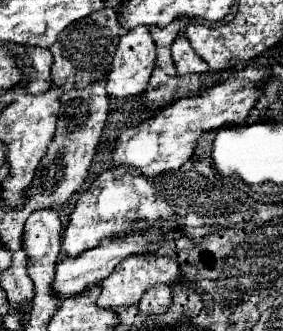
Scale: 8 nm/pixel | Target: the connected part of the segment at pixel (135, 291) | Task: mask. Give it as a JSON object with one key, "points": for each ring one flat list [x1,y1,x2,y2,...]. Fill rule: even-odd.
{"points":[[144,254,144,260,122,260,118,264,118,268,106,278,102,280,100,288,102,294,98,296,98,308,128,308,128,306,138,306,138,302,142,300,142,296,158,284,166,284,166,286,174,286,182,282,180,278,180,266,174,258,162,258,156,254]]}

